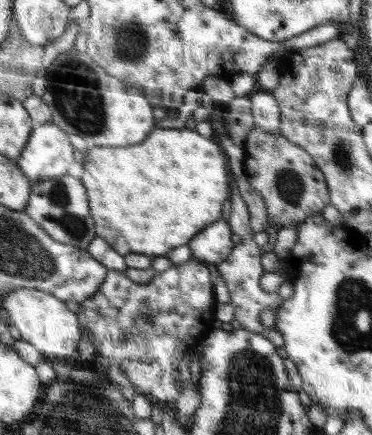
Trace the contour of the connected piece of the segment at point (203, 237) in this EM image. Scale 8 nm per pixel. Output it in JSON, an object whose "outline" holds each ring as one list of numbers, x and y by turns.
{"outline":[[221,218,217,223,207,226,207,228,195,235,186,245,191,249,192,256,196,260,199,260,206,265,218,265,229,256,231,249,236,245,231,241,231,235,232,230,231,227,229,227,229,223]]}

